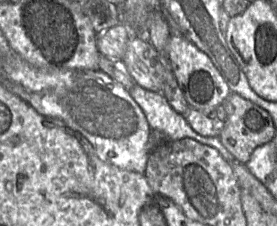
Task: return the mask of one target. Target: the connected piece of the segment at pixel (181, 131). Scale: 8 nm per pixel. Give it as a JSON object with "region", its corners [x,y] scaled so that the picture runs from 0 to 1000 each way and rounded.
{"region":[[[484,372],[466,394],[466,416],[513,482],[542,580],[581,580],[603,619],[617,624],[690,611],[726,637],[776,655],[816,712],[823,712],[823,695],[834,695],[787,602],[729,602],[708,588],[661,509],[643,504],[617,478],[578,407],[538,403],[498,372]]]}

